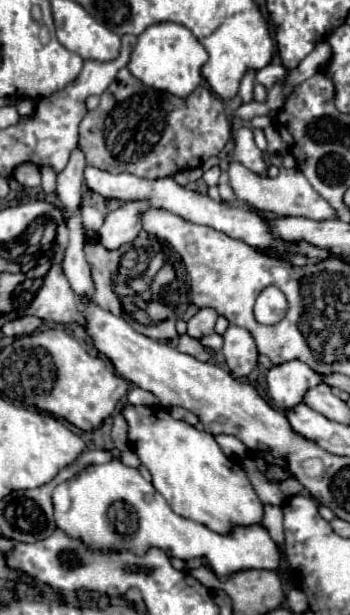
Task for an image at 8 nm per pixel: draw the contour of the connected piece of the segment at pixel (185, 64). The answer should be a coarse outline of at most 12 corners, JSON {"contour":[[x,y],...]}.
{"contour":[[185,25],[137,37],[127,67],[149,87],[187,97],[205,47]]}

